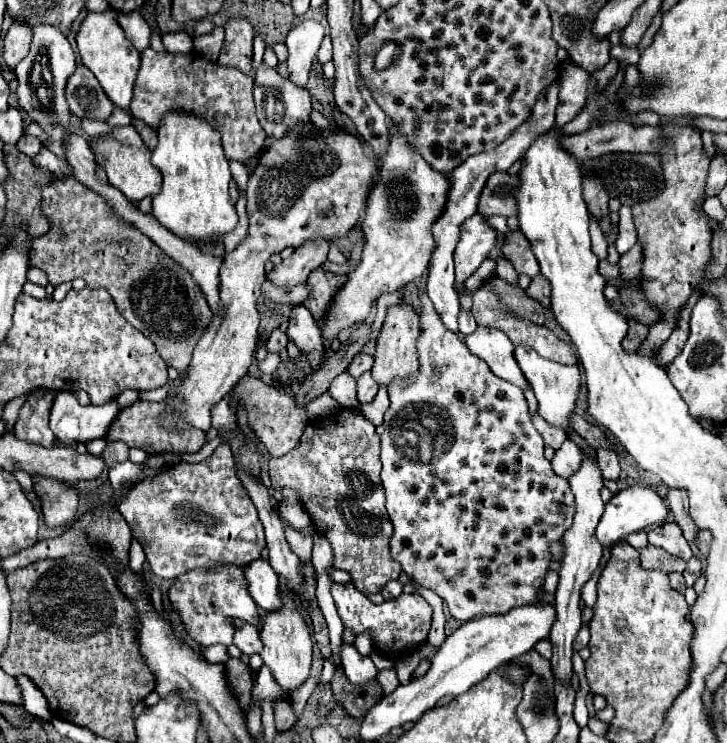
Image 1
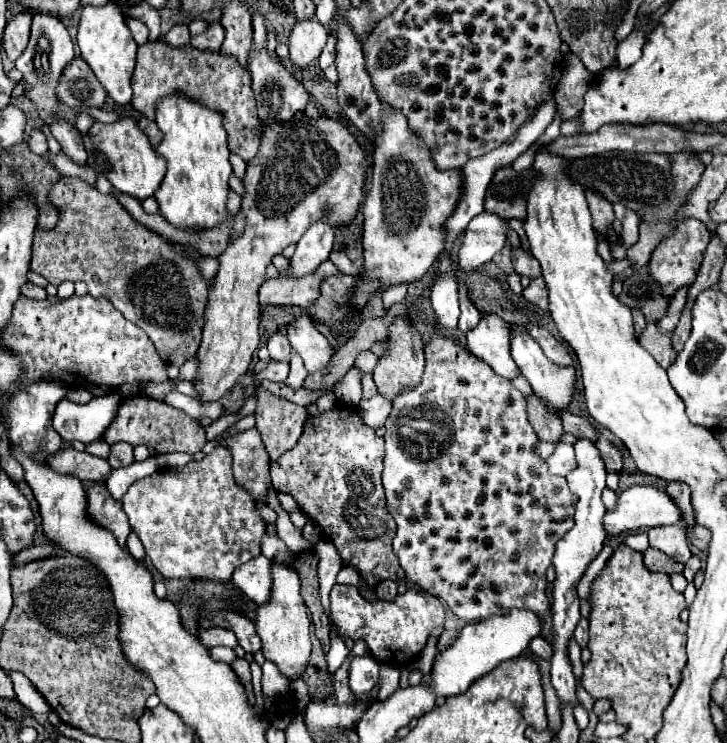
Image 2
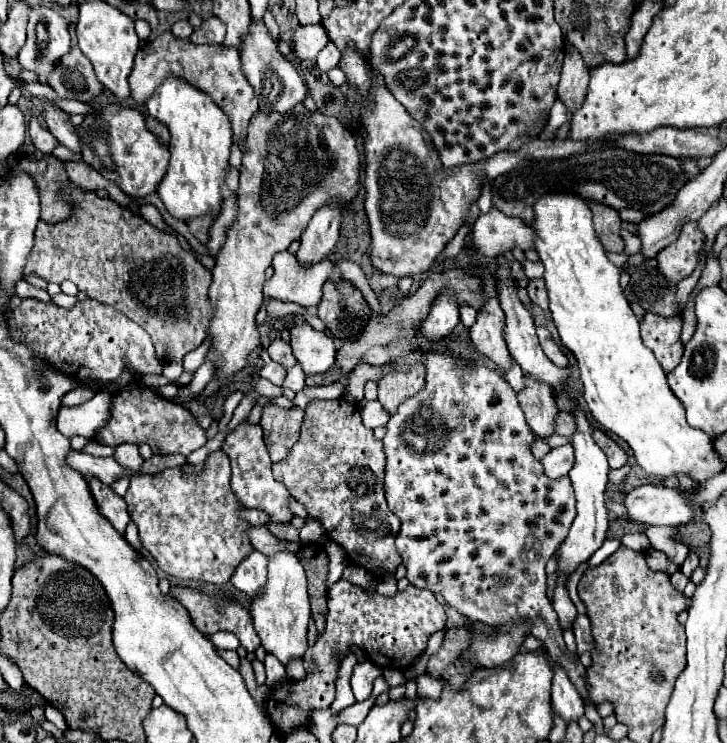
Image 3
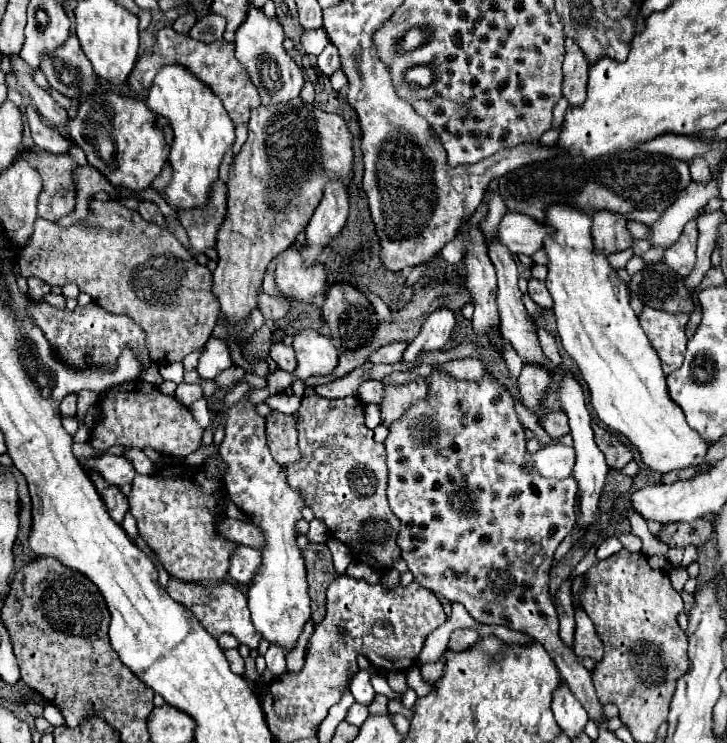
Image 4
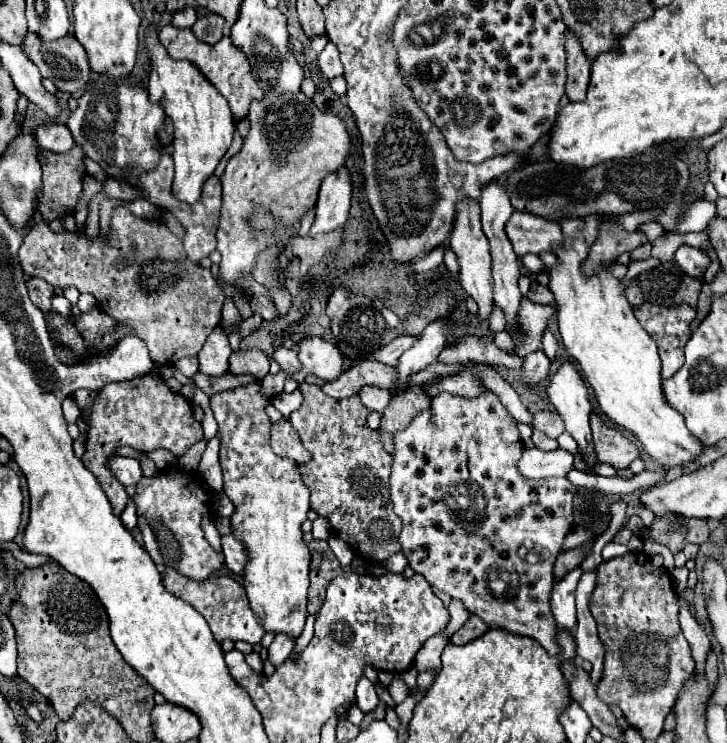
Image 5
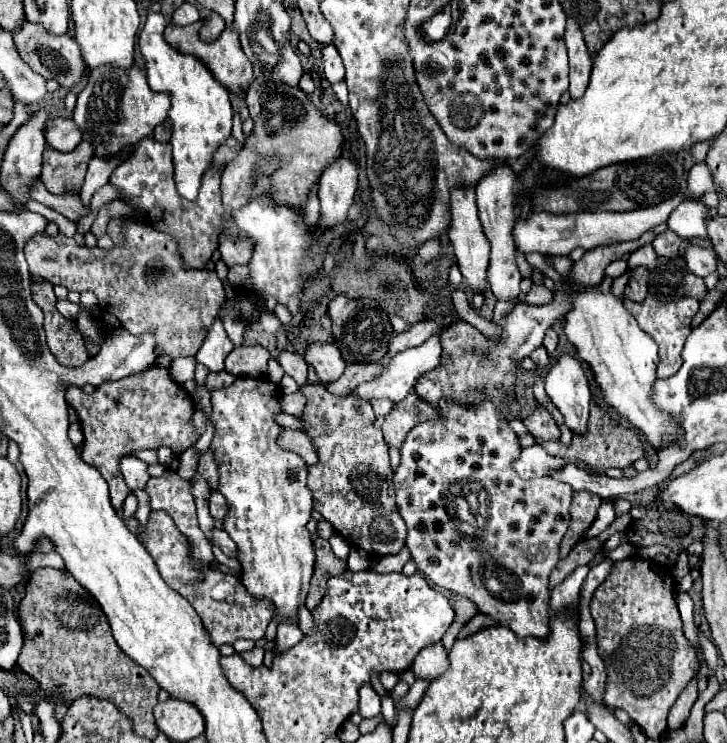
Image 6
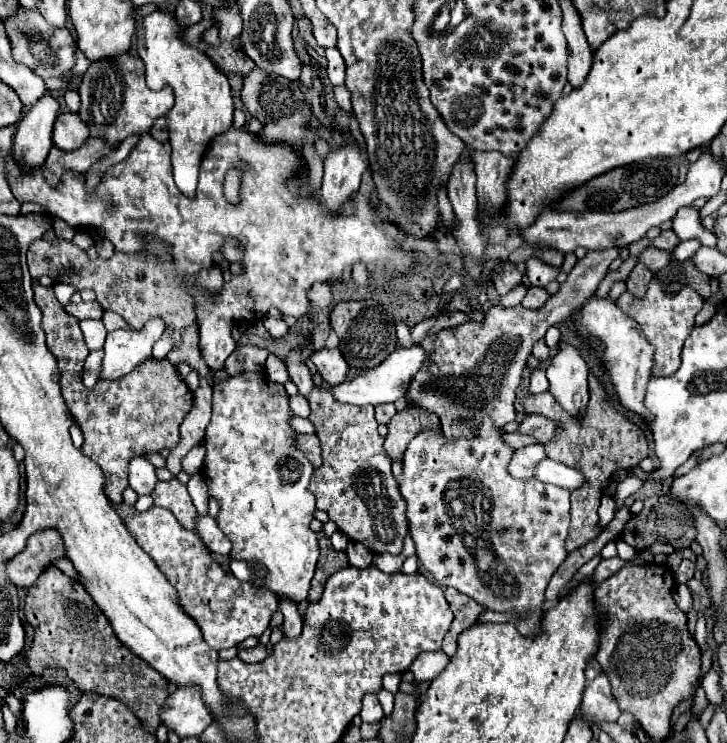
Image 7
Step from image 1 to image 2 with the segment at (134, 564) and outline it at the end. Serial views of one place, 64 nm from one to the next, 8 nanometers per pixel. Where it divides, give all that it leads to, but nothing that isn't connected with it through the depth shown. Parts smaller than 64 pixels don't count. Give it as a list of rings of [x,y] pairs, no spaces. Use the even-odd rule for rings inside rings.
[[[134,530],[130,532],[126,546],[128,546],[128,552],[130,552],[136,560],[144,560],[144,548],[142,548],[142,542],[138,540],[138,536],[136,536]]]

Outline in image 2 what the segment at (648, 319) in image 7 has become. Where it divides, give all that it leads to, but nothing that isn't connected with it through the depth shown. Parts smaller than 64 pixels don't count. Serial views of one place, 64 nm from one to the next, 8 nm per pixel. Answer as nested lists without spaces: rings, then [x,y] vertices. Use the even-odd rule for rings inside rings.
[[[648,322],[644,332],[640,334],[640,344],[654,356],[654,360],[664,370],[668,370],[678,356],[676,348],[672,346],[672,334],[674,332],[662,332],[658,328],[658,322]]]

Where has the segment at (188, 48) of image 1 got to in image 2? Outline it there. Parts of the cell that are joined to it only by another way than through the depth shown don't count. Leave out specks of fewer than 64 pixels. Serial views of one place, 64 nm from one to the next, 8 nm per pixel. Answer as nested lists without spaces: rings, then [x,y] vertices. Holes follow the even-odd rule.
[[[176,24],[172,26],[172,30],[166,34],[166,42],[170,42],[170,46],[184,46],[190,42],[190,30],[186,24]]]

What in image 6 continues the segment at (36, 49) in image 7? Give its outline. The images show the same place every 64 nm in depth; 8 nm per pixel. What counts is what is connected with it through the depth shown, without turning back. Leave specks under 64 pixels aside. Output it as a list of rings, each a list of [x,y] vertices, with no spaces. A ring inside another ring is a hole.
[[[26,18],[22,20],[18,32],[14,32],[14,44],[16,44],[18,54],[22,56],[22,60],[26,64],[30,64],[30,68],[34,72],[42,74],[44,78],[58,80],[60,86],[64,86],[64,88],[72,88],[86,70],[80,48],[78,48],[76,40],[70,34],[50,36],[50,32],[46,32],[46,28],[42,28],[42,24],[30,24]]]

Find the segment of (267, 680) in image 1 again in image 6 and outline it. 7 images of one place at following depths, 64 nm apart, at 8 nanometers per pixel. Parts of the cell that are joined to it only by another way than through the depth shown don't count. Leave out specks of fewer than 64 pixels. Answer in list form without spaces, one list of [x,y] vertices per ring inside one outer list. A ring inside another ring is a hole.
[[[284,620],[278,626],[278,636],[276,636],[276,646],[274,646],[274,654],[284,652],[286,648],[298,644],[304,638],[300,626],[296,624],[296,620]]]

